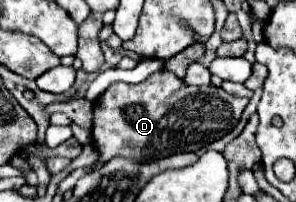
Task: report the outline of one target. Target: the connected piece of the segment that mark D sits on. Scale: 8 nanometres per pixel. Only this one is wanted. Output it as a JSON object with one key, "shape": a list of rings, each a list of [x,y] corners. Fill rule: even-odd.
{"shape":[[[168,70],[152,74],[152,78],[140,84],[118,82],[94,102],[92,144],[100,152],[100,158],[92,164],[92,170],[98,170],[110,158],[116,158],[116,156],[132,158],[136,162],[152,162],[152,160],[160,160],[160,158],[180,154],[180,152],[196,152],[204,148],[206,144],[226,136],[240,122],[240,116],[246,104],[248,104],[248,98],[230,96],[228,92],[216,86],[200,86],[200,88],[188,86],[180,78],[170,74]]]}

